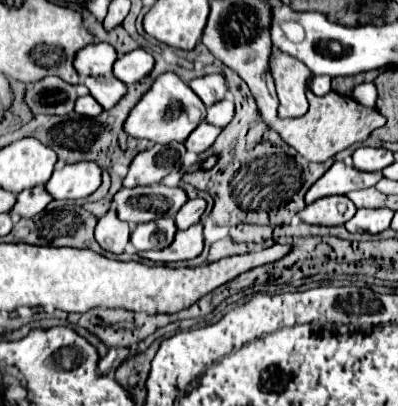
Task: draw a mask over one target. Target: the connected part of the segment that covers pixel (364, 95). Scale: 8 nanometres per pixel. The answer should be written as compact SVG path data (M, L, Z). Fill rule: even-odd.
M361 84L357 86L355 90L355 100L359 100L363 106L375 106L375 100L377 100L377 90L373 84Z

